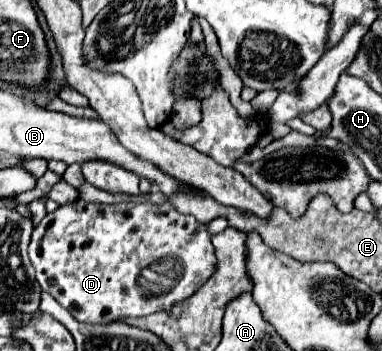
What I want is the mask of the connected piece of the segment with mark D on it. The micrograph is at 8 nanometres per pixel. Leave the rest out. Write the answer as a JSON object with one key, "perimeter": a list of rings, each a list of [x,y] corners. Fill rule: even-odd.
{"perimeter":[[[79,199],[73,205],[63,205],[53,213],[47,213],[33,229],[29,259],[41,289],[61,303],[61,307],[69,309],[77,321],[91,325],[167,311],[175,303],[185,301],[215,269],[215,253],[207,225],[201,225],[191,215],[177,213],[169,203],[105,205]],[[155,275],[163,275],[163,287],[161,283],[157,285],[151,281]]]}

